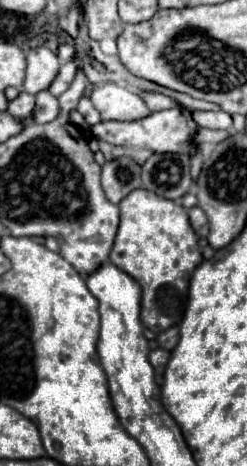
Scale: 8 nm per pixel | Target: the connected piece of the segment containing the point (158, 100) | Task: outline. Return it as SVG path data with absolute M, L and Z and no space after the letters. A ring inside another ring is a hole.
M140 93L142 99L146 101L146 105L152 109L152 111L162 111L162 109L180 109L180 105L174 101L174 99L168 99L160 93Z

